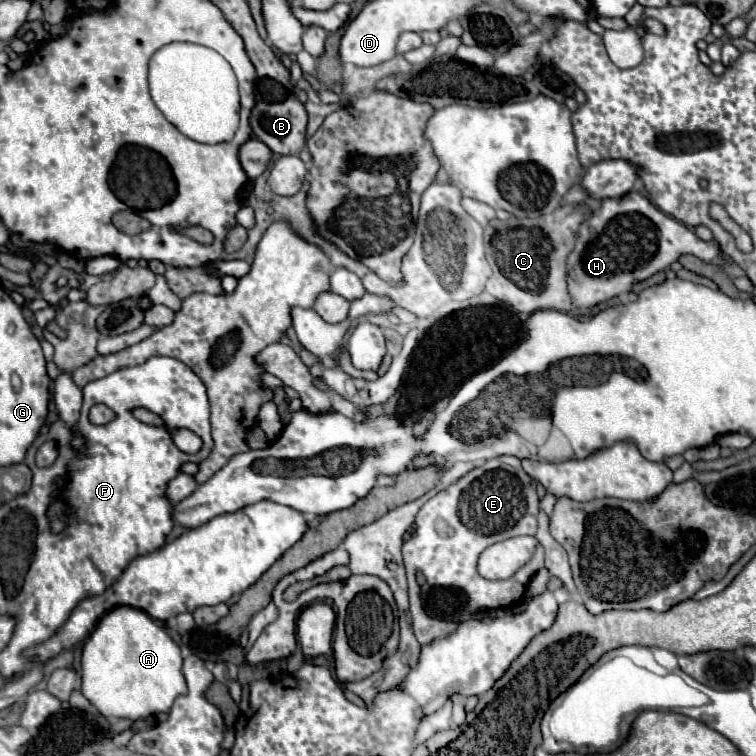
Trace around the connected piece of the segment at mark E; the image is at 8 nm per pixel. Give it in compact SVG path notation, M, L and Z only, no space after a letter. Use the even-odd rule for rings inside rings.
M499 456L487 460L485 464L465 474L455 484L451 484L447 490L441 490L419 510L411 538L403 544L403 562L409 580L409 610L413 620L413 632L419 644L427 644L435 638L445 638L457 628L457 624L433 618L425 612L421 602L421 586L417 584L415 574L421 572L427 584L431 586L463 588L471 608L509 606L523 598L525 586L531 580L531 576L543 566L543 558L533 558L529 564L519 568L513 578L495 582L485 580L477 574L477 558L487 546L499 540L521 534L535 534L537 514L539 514L539 498L535 492L535 482L533 478L527 476L527 472L521 468L521 460L515 456ZM477 530L485 530L485 534ZM449 580L455 580L457 584L451 584Z

